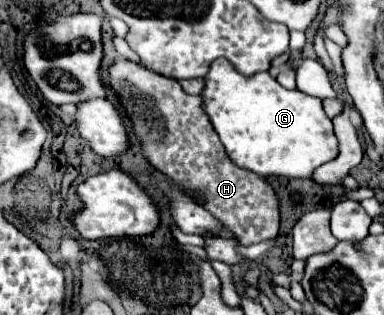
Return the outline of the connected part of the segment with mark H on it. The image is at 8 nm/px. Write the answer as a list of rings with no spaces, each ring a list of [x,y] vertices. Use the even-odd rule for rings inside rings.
[[[121,59],[111,67],[107,85],[119,95],[125,111],[131,115],[133,133],[141,141],[143,155],[149,163],[183,189],[201,193],[205,209],[235,233],[237,239],[205,235],[205,251],[211,259],[229,265],[243,263],[245,259],[237,253],[237,245],[253,245],[277,237],[279,205],[273,187],[257,173],[237,167],[227,157],[219,135],[213,131],[213,125],[201,107],[199,95],[187,95],[177,81],[157,75],[127,59]]]

